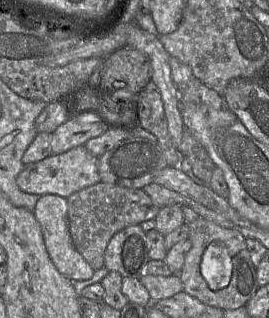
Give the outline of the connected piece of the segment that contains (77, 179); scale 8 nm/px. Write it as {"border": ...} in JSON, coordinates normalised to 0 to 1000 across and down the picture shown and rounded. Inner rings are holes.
{"border":[[[312,456],[89,519],[89,528],[59,557],[67,588],[97,607],[141,616],[204,610],[238,623],[253,623],[264,610],[364,572],[372,572],[364,497],[335,484]]]}

